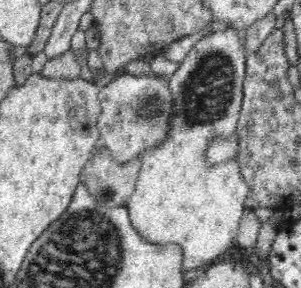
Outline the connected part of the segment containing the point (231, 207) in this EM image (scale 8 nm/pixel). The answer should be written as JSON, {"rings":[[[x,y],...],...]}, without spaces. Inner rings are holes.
{"rings":[[[227,28],[223,31],[213,31],[205,35],[202,39],[199,39],[195,45],[191,45],[191,49],[187,51],[185,58],[179,63],[179,67],[173,71],[171,77],[167,77],[167,92],[171,96],[171,105],[169,105],[169,117],[167,117],[167,131],[165,131],[164,139],[156,143],[151,148],[144,148],[138,155],[140,159],[140,169],[138,172],[138,181],[136,182],[136,188],[131,195],[127,207],[131,222],[135,226],[135,229],[149,241],[167,243],[169,241],[176,241],[183,246],[184,258],[183,265],[185,270],[189,272],[197,267],[206,266],[210,264],[215,257],[225,253],[233,245],[233,238],[235,237],[239,225],[239,221],[243,213],[247,210],[246,198],[250,192],[249,184],[243,176],[243,168],[241,168],[241,160],[239,155],[233,155],[231,158],[223,161],[211,160],[211,149],[215,142],[231,142],[236,141],[236,131],[239,118],[242,112],[242,103],[244,102],[244,79],[246,76],[246,55],[247,51],[243,46],[243,41],[239,38],[238,30],[233,28]]]}

